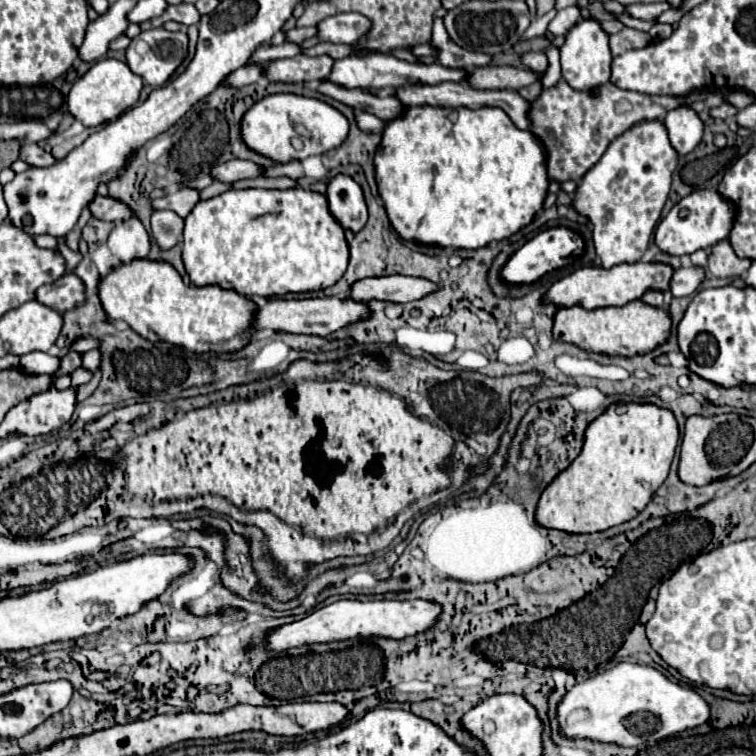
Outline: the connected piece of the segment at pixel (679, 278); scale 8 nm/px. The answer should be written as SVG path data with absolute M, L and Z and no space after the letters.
M687 266L687 268L675 270L671 278L671 294L673 296L693 294L699 288L699 284L705 280L705 276L707 272L703 266Z

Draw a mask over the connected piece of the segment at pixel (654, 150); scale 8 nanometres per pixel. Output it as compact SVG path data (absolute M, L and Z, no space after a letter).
M643 120L641 124L633 124L633 128L627 128L621 136L617 136L617 140L609 144L601 160L593 168L589 168L589 172L585 172L581 184L575 190L573 208L593 224L593 242L603 262L603 268L641 260L643 252L647 250L649 238L655 230L655 224L661 216L661 210L667 202L671 190L671 176L677 170L677 166L679 156L667 138L665 124L659 120Z

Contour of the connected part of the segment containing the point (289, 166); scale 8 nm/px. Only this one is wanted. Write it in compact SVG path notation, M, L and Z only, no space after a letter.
M293 160L293 162L287 162L287 164L275 164L271 168L263 168L263 174L265 176L289 176L289 178L303 178L305 172L303 172L303 166L301 162Z

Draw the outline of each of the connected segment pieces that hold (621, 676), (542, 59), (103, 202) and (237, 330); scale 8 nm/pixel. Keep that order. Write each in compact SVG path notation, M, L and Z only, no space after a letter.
M629 662L575 684L557 706L557 720L565 738L587 738L625 748L659 742L671 734L701 726L707 718L709 706L697 692L667 680L651 666Z
M528 51L520 56L522 64L532 70L545 72L548 67L548 58L544 53Z
M97 194L91 202L89 202L89 210L95 218L99 220L129 220L133 216L137 216L125 202L115 200L113 196L101 196Z
M135 258L101 276L99 300L111 320L127 322L151 342L169 342L189 352L231 352L247 344L255 304L233 290L217 286L187 286L165 260Z

